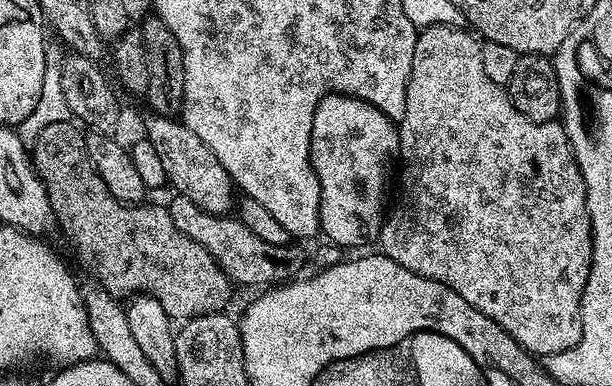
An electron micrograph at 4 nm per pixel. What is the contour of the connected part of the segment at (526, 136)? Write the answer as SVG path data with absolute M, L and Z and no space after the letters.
M426 26L416 36L414 64L406 88L406 112L398 120L398 129L398 162L404 167L400 170L400 199L393 210L391 207L387 211L380 227L378 246L383 254L402 264L402 268L410 268L410 272L418 272L418 276L438 280L438 284L446 284L446 288L458 292L458 296L462 296L466 304L490 316L494 324L502 324L502 328L506 328L506 332L510 332L510 336L518 340L521 348L533 356L561 354L574 348L574 344L582 341L580 301L586 288L586 280L590 276L592 224L586 204L586 184L572 155L563 125L559 121L535 122L522 116L522 112L518 112L518 108L514 108L514 104L508 99L507 89L494 84L494 80L486 76L486 68L482 68L480 42L467 29L459 26Z

